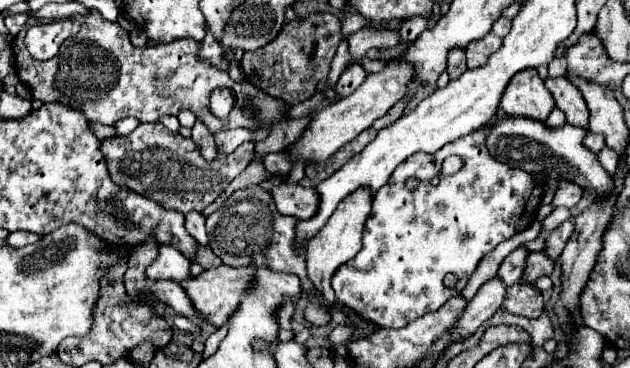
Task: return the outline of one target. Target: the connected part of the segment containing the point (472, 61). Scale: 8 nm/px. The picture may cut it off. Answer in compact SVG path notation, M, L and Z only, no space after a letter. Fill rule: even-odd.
M489 33L487 37L483 37L481 41L473 41L467 45L465 53L467 53L467 67L475 69L485 65L485 61L489 61L489 57L501 47L501 37Z

